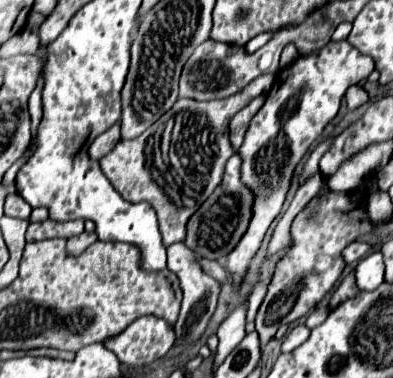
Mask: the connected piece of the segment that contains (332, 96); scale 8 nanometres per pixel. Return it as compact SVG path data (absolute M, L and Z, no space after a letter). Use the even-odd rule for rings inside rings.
M340 40L328 42L322 50L310 56L300 56L294 64L278 72L264 106L252 118L244 142L238 150L242 156L242 182L254 194L254 204L248 230L244 232L234 252L228 254L228 272L236 288L240 288L248 264L256 256L266 230L282 210L294 168L304 158L310 144L322 134L326 124L338 114L344 92L352 84L366 80L372 70L374 60L370 60L370 56L360 54L346 40Z

